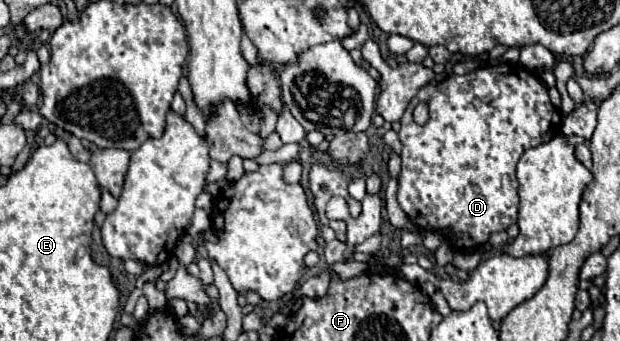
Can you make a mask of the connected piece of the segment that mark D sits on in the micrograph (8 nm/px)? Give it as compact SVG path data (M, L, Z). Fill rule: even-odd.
M499 63L499 65L491 65L491 67L481 67L477 71L465 73L465 75L449 75L445 81L441 81L439 85L425 85L419 89L419 93L413 97L413 101L409 103L409 107L405 109L405 115L401 117L401 131L399 131L399 141L403 145L401 149L401 171L399 171L399 189L397 189L397 201L401 205L401 209L405 211L405 215L413 221L415 227L419 227L421 231L437 231L443 229L447 231L445 241L449 243L449 247L453 249L453 253L469 253L475 251L479 245L485 245L489 241L491 233L497 231L505 231L511 223L517 221L517 211L519 211L519 195L517 195L517 177L515 177L515 165L519 161L519 157L523 155L525 149L529 147L537 147L541 143L547 143L551 137L555 137L561 131L561 111L555 109L549 101L547 95L547 87L541 79L535 77L533 71L525 69L521 63ZM417 103L427 103L429 105L429 121L425 125L417 125L413 121L413 109L417 107Z

